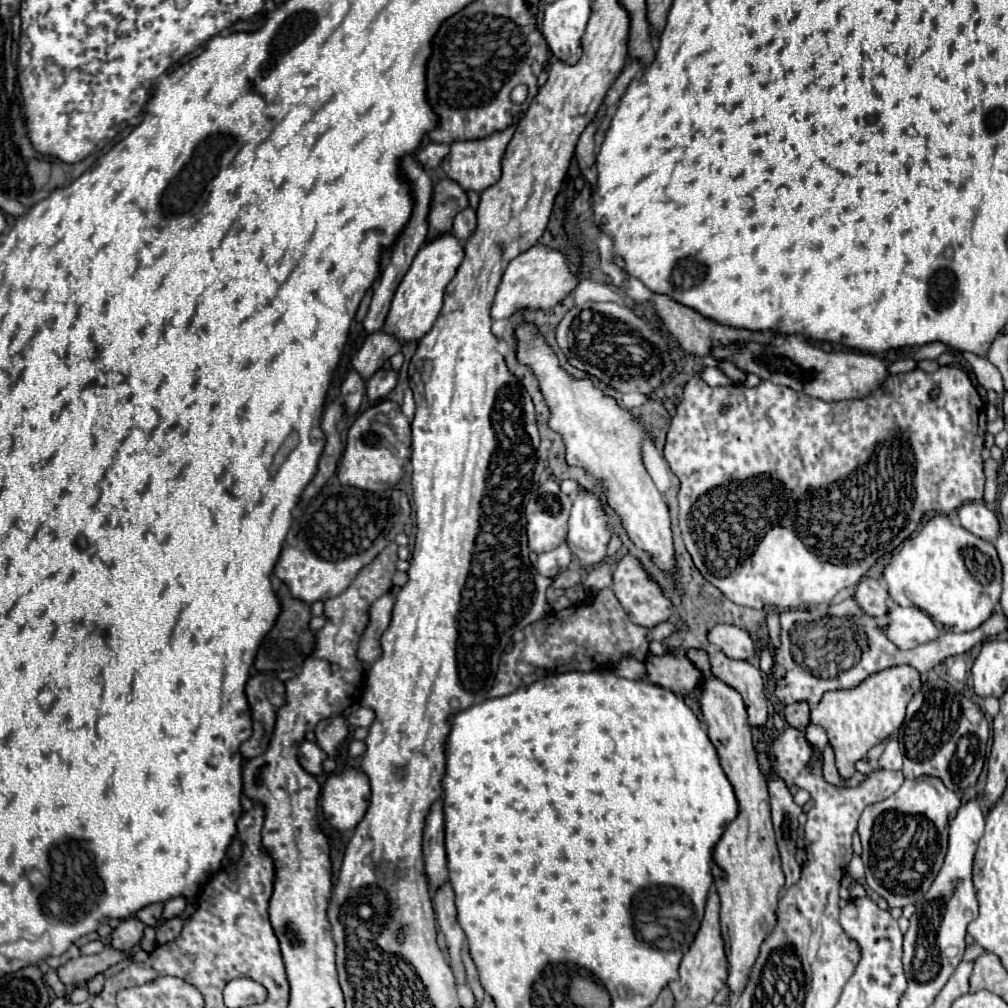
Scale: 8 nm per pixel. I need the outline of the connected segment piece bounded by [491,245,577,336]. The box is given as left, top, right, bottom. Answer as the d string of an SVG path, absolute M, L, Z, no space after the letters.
M535 245L531 249L527 249L525 253L517 255L509 267L505 269L503 273L503 279L499 283L499 289L497 289L497 297L495 297L495 303L491 307L491 319L492 319L492 332L493 332L493 323L494 324L494 334L498 336L503 328L503 320L509 319L517 309L549 309L553 305L557 305L559 301L563 301L571 291L573 287L577 285L577 279L575 275L571 275L571 269L569 269L569 263L565 261L565 255L559 253L559 251L551 251L547 247L541 247L541 245Z

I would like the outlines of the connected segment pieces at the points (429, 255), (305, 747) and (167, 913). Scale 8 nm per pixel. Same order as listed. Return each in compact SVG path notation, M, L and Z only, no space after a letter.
M445 233L437 239L433 239L429 245L421 247L421 251L415 255L409 271L405 273L405 277L401 279L401 283L395 291L383 331L393 335L401 345L419 341L429 331L429 327L433 327L433 323L441 311L441 305L443 305L445 287L453 279L461 259L463 259L463 247L451 233Z
M303 741L303 745L299 746L298 760L304 769L309 771L309 774L318 776L323 772L323 761L325 761L325 751L311 741Z
M175 897L171 901L167 901L163 905L163 919L173 919L177 915L181 915L185 909L185 899L183 897Z

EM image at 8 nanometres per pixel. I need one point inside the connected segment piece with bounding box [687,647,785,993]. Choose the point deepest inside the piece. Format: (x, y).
(747, 853)

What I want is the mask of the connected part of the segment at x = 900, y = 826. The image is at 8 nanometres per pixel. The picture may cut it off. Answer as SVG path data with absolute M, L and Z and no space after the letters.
M937 777L905 779L903 785L881 803L865 807L859 819L859 837L863 843L863 865L867 885L881 895L889 907L905 907L923 899L937 871L943 865L949 839L949 821L961 801Z

